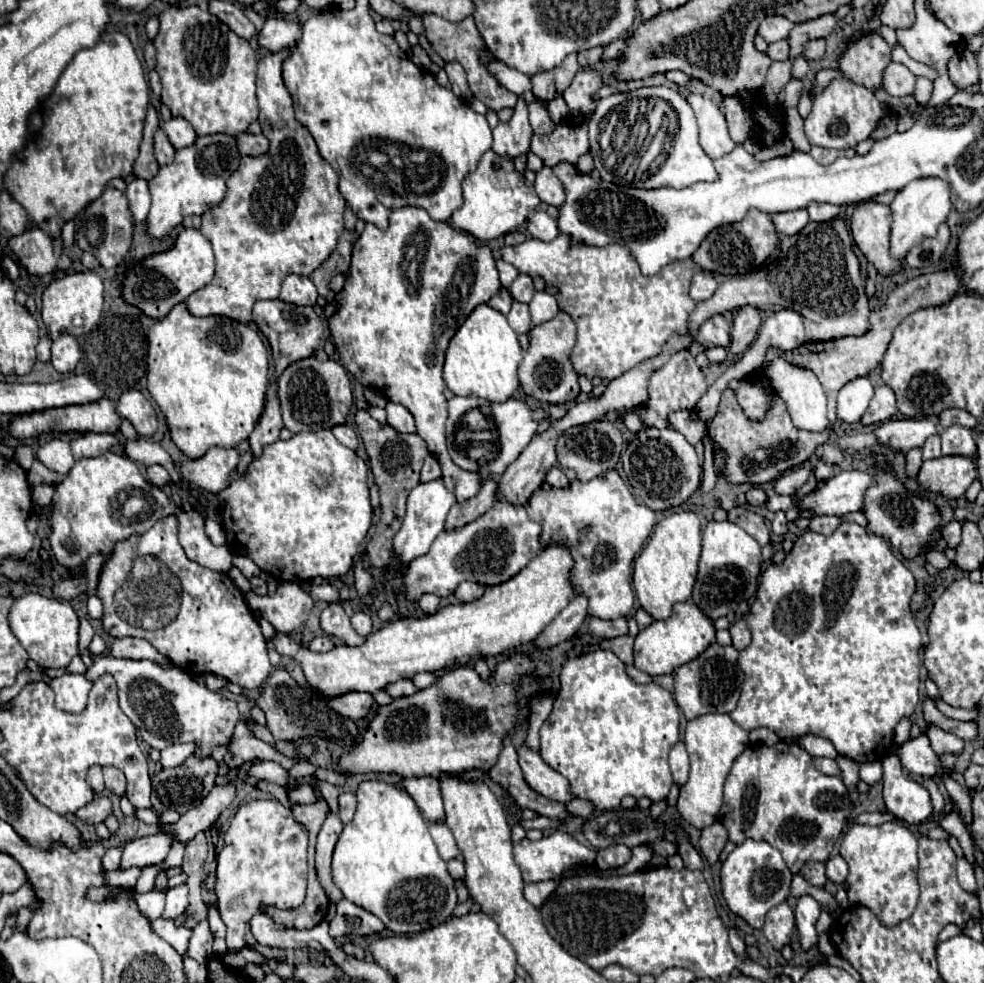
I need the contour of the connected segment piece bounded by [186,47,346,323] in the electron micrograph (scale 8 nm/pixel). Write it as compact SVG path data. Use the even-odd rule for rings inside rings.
M294 47L278 53L268 53L258 63L258 97L260 97L260 125L270 147L264 155L242 157L238 169L226 181L224 199L202 215L200 231L208 237L216 255L216 275L210 285L198 289L186 299L186 309L196 317L226 315L230 319L248 323L252 305L260 299L278 299L280 283L286 275L310 275L336 249L336 239L344 229L344 197L338 187L338 173L320 157L312 135L294 115L292 97L282 79L282 63L292 55Z

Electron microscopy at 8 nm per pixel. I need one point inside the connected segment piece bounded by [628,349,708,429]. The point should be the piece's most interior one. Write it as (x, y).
(679, 385)

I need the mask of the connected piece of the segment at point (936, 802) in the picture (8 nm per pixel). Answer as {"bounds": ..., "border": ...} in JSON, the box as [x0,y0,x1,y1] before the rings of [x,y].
{"bounds":[913,776,945,813],"border":[[[914,776],[913,778],[919,783],[923,784],[928,789],[934,812],[935,813],[941,812],[945,806],[945,801],[944,801],[944,797],[939,792],[936,783],[930,780],[931,778],[923,778],[918,776]]]}

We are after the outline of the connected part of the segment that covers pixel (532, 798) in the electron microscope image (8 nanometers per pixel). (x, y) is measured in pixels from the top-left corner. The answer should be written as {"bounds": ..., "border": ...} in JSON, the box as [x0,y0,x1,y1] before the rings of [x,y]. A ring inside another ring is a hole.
{"bounds":[490,737,570,819],"border":[[[504,737],[502,753],[498,757],[498,763],[490,769],[490,777],[498,785],[508,789],[508,793],[514,797],[518,807],[532,809],[538,815],[546,815],[546,817],[558,817],[558,819],[568,819],[570,817],[564,803],[550,801],[550,799],[538,795],[536,791],[532,791],[526,785],[526,781],[522,777],[522,769],[518,765],[518,755],[516,755],[516,749],[514,749],[510,737]]]}

